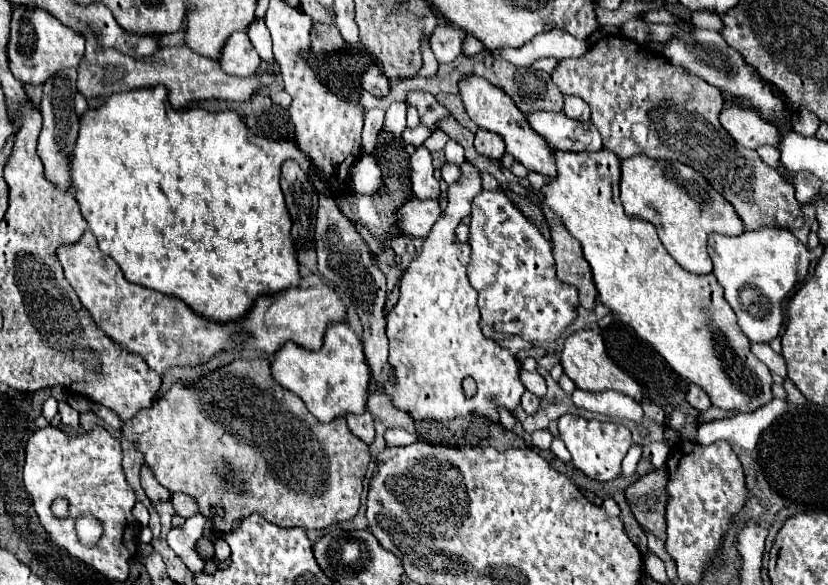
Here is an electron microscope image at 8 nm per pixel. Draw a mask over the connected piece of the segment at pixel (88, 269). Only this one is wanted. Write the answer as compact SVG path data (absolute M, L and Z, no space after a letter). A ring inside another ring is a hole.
M86 231L76 243L64 243L58 247L56 257L96 327L120 347L138 353L152 371L158 371L160 375L174 367L198 367L208 363L208 359L220 351L252 349L274 355L274 351L290 339L306 349L320 349L326 325L330 321L344 321L346 309L340 297L334 289L324 285L318 275L308 275L306 279L300 279L296 287L282 293L260 295L242 319L218 323L194 313L176 297L126 281L118 263L98 249L90 231Z

